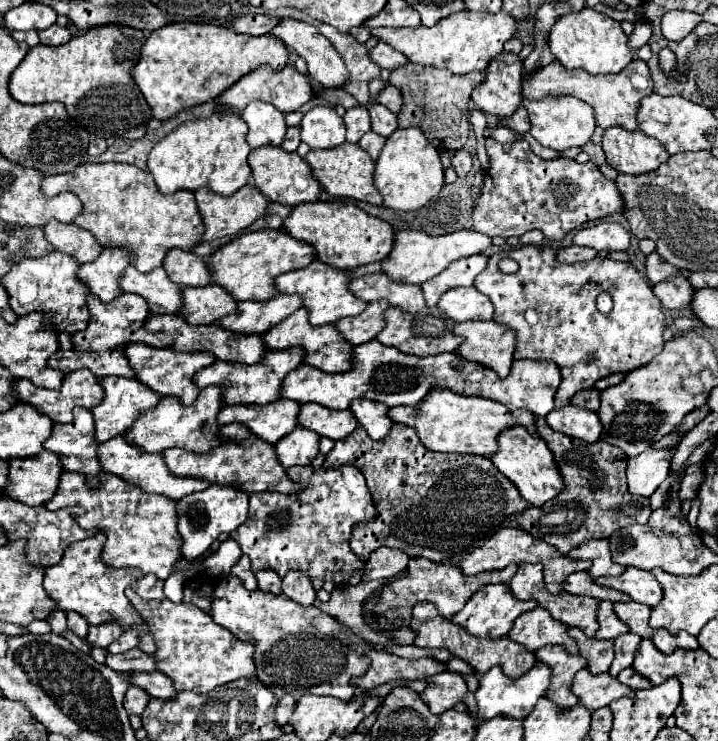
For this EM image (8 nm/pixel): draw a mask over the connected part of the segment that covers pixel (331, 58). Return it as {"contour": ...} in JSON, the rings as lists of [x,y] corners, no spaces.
{"contour":[[[283,19],[275,29],[273,29],[273,35],[279,37],[289,49],[297,51],[299,57],[303,57],[307,61],[307,71],[309,71],[309,77],[327,87],[327,89],[337,89],[341,85],[345,85],[349,81],[349,73],[345,69],[345,63],[341,59],[341,55],[337,53],[337,49],[329,43],[327,37],[323,37],[319,33],[317,27],[309,25],[309,23],[303,23],[303,21],[293,21],[293,19]]]}

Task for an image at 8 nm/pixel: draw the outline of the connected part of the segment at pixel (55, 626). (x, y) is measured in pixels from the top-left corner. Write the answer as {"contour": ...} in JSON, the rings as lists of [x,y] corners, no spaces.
{"contour":[[[53,609],[53,613],[47,617],[47,623],[51,625],[51,631],[53,633],[61,633],[67,629],[67,623],[65,623],[65,613],[61,609]]]}

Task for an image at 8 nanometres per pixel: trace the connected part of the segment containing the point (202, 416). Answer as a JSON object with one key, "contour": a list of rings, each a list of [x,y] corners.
{"contour":[[[205,387],[199,391],[193,405],[183,407],[175,397],[161,397],[157,407],[147,409],[125,431],[125,439],[145,453],[161,453],[171,447],[181,447],[189,453],[207,453],[217,445],[217,413],[223,407],[223,391],[219,387]]]}

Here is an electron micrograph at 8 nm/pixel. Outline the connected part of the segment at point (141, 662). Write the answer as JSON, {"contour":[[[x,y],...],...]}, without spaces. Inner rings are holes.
{"contour":[[[137,647],[125,651],[123,655],[111,655],[111,653],[107,653],[105,665],[109,665],[115,671],[121,671],[121,673],[123,671],[127,671],[127,673],[131,673],[131,671],[147,671],[147,673],[155,671],[153,657],[141,653]]]}

